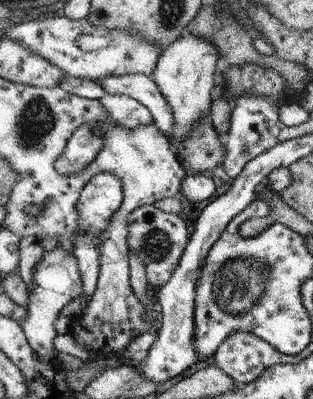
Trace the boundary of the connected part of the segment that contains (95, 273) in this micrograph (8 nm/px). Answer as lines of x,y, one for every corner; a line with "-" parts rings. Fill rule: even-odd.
102,172
98,174
82,192
78,210
80,210
80,238
76,240
74,252
81,264
82,274
85,277
86,290
84,295
88,298
88,304
92,302
96,290
98,290
101,274
101,248
102,240
100,236
112,226
112,220
116,213
122,208
122,200
125,197
125,191
122,190
122,178
116,174

